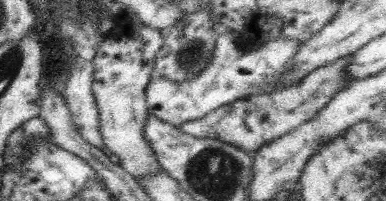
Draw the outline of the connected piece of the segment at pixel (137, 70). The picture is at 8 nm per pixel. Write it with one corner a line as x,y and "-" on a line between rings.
136,20
130,23
128,33
122,33
126,45
113,46
109,38
103,41
92,64
94,83
92,94
96,98
100,118
100,133
109,154
120,160
120,166
137,182
141,177
158,171
161,166
144,137
144,126
149,113
146,101
146,87
154,75
158,51
163,47
163,32
144,26

